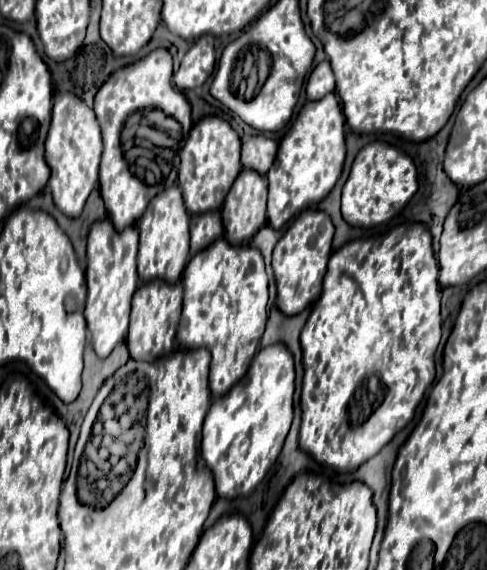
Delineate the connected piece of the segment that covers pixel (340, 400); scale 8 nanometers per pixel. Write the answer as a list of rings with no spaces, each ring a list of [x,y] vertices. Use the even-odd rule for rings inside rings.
[[[423,223],[397,225],[377,239],[349,241],[331,255],[323,293],[301,331],[305,377],[299,445],[315,461],[339,471],[355,471],[413,419],[415,407],[435,379],[433,355],[441,339],[437,271],[431,233]]]

